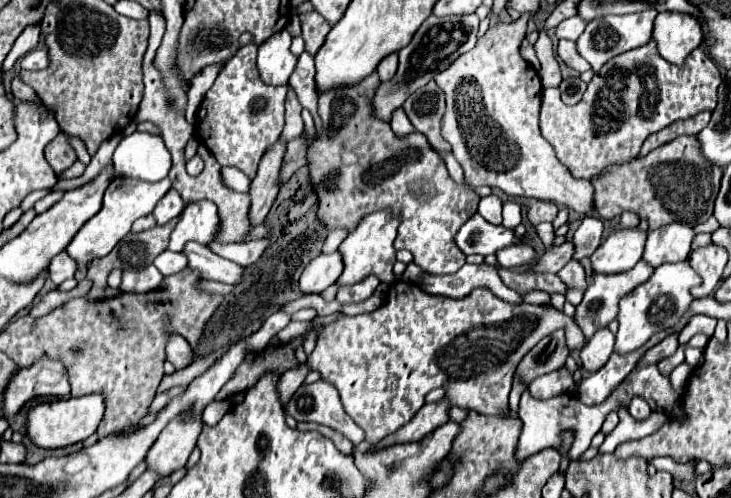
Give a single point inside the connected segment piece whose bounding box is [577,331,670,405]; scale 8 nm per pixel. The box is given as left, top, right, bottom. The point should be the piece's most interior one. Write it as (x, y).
(594, 389)

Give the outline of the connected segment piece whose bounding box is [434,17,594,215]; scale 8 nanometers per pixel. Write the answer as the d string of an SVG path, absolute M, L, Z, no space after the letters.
M520 17L512 23L496 23L478 39L474 49L460 55L456 63L452 63L448 69L440 71L438 77L434 77L438 87L446 93L446 115L442 135L452 145L452 153L458 159L458 163L464 167L466 183L474 187L500 187L508 195L552 201L556 205L570 207L580 215L588 215L592 211L592 185L588 181L572 177L566 165L558 161L554 147L540 133L538 115L542 81L538 77L538 71L530 67L520 55L520 43L526 39L528 19L530 17Z

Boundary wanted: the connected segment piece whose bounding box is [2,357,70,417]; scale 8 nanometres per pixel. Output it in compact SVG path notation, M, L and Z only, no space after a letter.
M42 357L34 365L18 369L14 377L10 377L6 393L2 393L4 415L6 417L16 415L28 399L40 395L54 395L54 397L70 395L70 381L66 377L66 367L62 365L62 361Z

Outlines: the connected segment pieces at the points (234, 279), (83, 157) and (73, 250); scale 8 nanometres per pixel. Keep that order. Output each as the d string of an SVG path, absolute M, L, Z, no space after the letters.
M190 241L186 243L186 249L182 249L182 253L188 257L188 267L198 271L202 279L214 279L214 281L222 281L228 285L234 285L240 281L242 267L212 253L202 243Z
M63 133L63 134L67 137L71 146L74 148L74 150L77 154L77 158L87 166L91 161L91 156L87 152L87 149L86 149L84 143L77 137L69 136L65 133Z
M114 177L114 181L110 181L106 193L104 193L104 203L102 209L98 211L98 217L92 217L82 229L80 233L76 233L74 241L66 247L68 255L74 257L80 265L76 271L76 281L86 279L86 265L94 259L94 257L104 257L108 255L114 245L126 237L132 229L132 223L148 213L154 211L158 199L170 189L170 179L162 179L158 183L136 183L136 179L128 179L128 177Z

